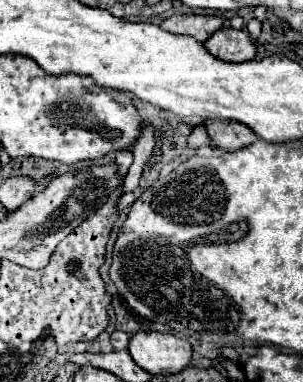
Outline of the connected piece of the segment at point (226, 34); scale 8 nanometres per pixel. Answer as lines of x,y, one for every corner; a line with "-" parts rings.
230,26
220,28
210,40
206,40
204,46
212,56
224,62
246,62
254,60
256,56
254,40
246,32
234,30

